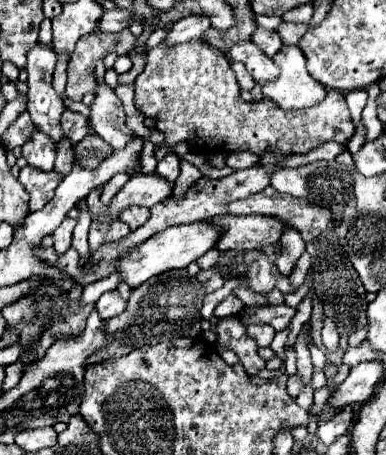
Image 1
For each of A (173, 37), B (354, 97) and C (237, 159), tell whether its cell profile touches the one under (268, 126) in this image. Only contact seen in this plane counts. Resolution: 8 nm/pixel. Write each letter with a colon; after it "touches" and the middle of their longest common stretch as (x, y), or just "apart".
A: touches (180, 43)
B: touches (349, 110)
C: touches (244, 151)

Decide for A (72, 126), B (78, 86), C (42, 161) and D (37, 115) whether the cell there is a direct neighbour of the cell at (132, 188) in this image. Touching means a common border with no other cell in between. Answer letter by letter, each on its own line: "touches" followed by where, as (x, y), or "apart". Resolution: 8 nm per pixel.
A: apart
B: apart
C: apart
D: apart

